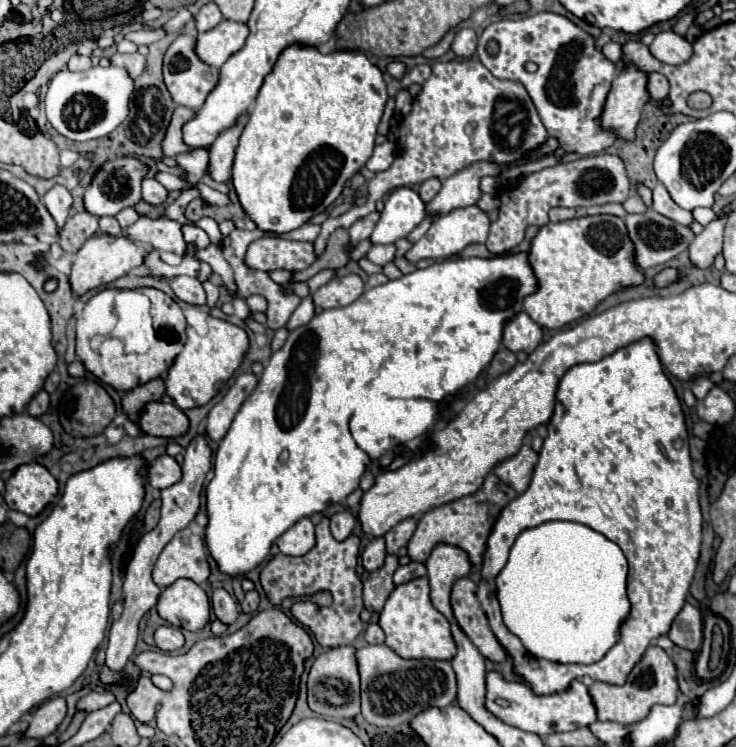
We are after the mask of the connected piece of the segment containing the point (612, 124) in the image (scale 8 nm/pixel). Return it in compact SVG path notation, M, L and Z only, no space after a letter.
M624 65L620 69L602 113L602 125L606 129L614 129L618 137L634 139L642 107L650 99L646 83L648 75L636 65Z

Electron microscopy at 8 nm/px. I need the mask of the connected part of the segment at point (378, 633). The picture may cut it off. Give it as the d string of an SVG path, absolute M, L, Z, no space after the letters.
M370 623L368 629L366 629L366 633L364 633L364 637L366 637L366 641L368 641L370 645L384 643L384 631L382 631L382 627L380 627L378 623Z

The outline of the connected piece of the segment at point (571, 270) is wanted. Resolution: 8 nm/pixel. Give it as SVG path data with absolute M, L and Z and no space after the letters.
M614 215L546 223L532 237L528 257L538 289L524 299L524 309L538 325L548 329L562 329L592 313L594 307L616 289L644 281L642 271L634 265L634 245L626 233L626 225Z

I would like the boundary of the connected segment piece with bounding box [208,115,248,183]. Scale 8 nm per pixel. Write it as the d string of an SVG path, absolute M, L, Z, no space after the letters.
M240 117L238 123L232 129L226 129L216 143L210 149L210 161L208 161L208 175L212 181L216 183L228 183L230 175L232 175L232 161L234 161L234 153L238 147L238 139L240 133L246 125L248 117Z

